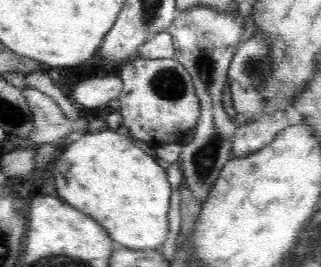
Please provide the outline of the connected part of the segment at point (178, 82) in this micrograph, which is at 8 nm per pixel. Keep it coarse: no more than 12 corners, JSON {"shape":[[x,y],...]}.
{"shape":[[137,56],[115,72],[120,114],[151,146],[177,142],[200,115],[174,58]]}

